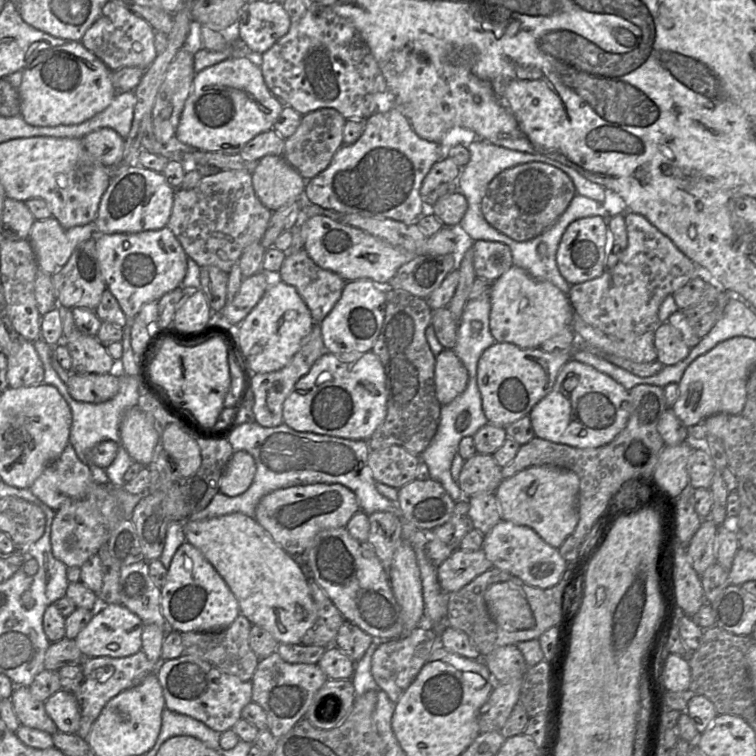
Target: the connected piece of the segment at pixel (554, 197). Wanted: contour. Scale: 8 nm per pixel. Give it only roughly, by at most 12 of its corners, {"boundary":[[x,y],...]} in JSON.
{"boundary":[[544,162],[505,169],[481,202],[515,241],[547,230],[576,195]]}

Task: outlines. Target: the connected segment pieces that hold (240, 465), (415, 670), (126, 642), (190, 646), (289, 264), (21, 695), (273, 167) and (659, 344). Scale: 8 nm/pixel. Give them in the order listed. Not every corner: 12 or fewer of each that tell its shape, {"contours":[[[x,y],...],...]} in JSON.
{"contours":[[[236,451],[220,479],[220,492],[244,493],[256,474],[254,458]],[[432,628],[381,643],[371,673],[395,704],[438,647]],[[101,605],[74,640],[86,657],[141,650],[142,620]],[[239,614],[224,630],[181,633],[184,654],[251,681],[260,658]],[[305,249],[287,254],[279,274],[315,323],[346,285]],[[15,686],[11,700],[21,725],[58,732],[29,687]],[[282,155],[252,172],[261,203],[274,212],[303,199],[306,180]],[[668,322],[654,331],[656,361],[685,359],[691,348]]]}

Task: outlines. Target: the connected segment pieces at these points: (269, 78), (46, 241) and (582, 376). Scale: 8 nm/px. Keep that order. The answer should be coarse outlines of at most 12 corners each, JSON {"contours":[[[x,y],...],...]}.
{"contours":[[[309,2],[263,53],[301,115],[364,121],[386,80],[355,26]],[[56,218],[35,220],[27,240],[38,268],[53,275],[95,221],[65,229]],[[570,359],[530,411],[536,437],[577,448],[626,426],[621,384]]]}

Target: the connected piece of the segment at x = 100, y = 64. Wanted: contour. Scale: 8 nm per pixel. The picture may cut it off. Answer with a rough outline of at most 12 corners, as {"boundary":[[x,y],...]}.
{"boundary":[[81,41],[22,70],[20,114],[76,125],[117,94],[113,71]]}

